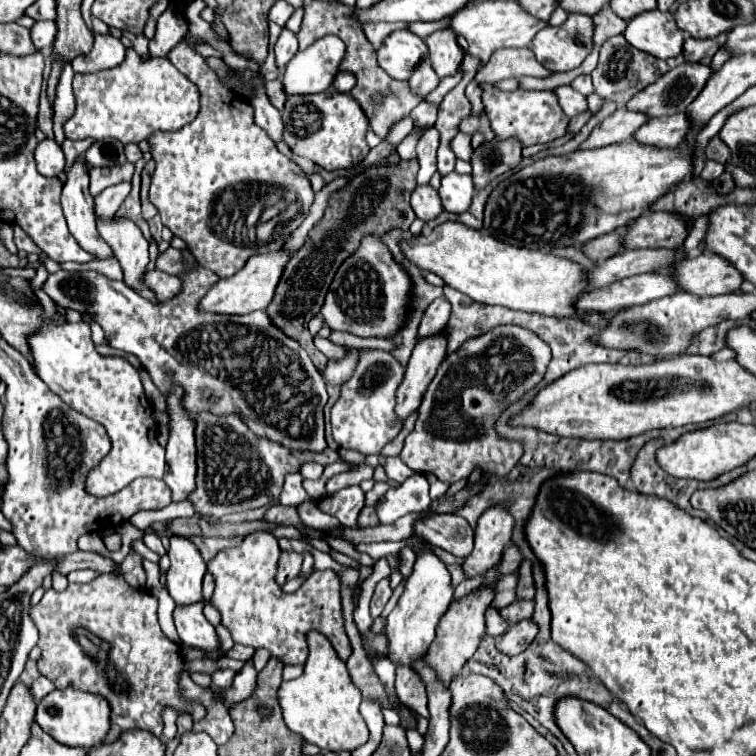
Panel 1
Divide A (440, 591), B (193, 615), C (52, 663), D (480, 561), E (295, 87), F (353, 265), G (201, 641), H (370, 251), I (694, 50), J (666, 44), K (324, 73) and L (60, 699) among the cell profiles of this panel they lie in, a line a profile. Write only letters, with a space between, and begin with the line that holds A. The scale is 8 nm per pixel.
A
B G
C
D
E K
F H
I
J
L

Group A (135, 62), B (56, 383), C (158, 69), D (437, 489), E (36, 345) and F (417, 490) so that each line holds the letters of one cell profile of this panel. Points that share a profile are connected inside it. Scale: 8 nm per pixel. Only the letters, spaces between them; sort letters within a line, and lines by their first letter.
A C
B E
D
F

